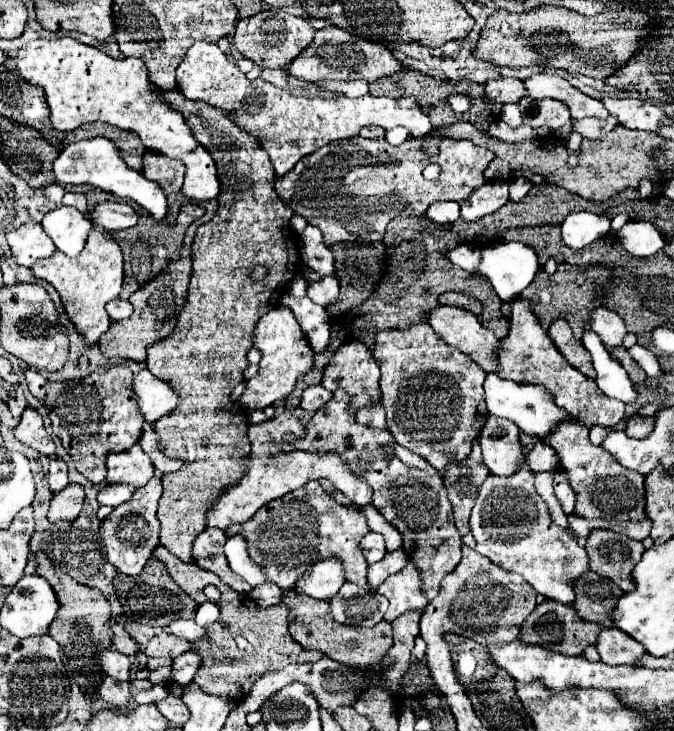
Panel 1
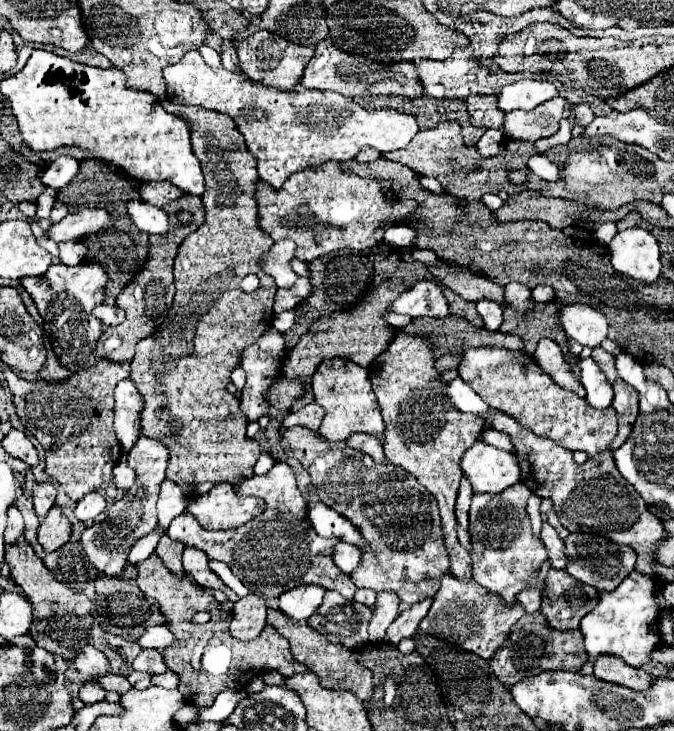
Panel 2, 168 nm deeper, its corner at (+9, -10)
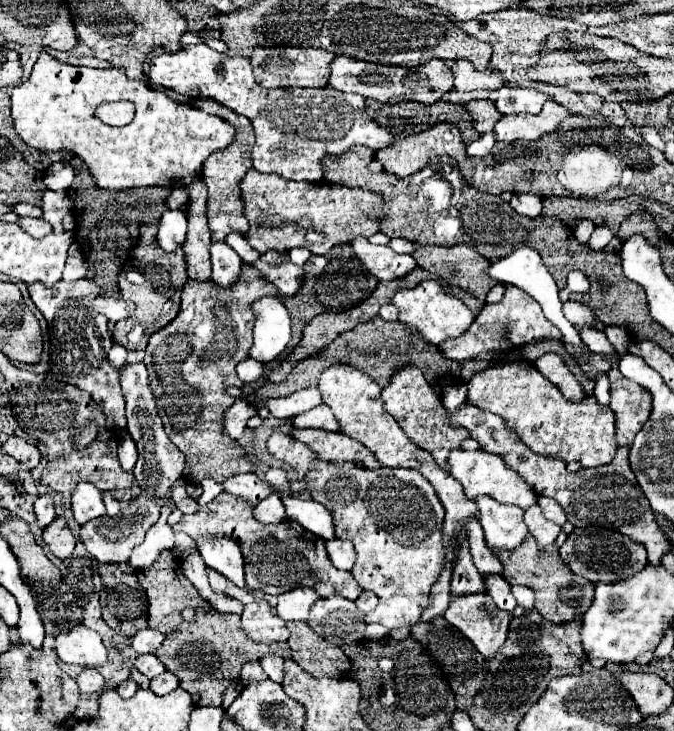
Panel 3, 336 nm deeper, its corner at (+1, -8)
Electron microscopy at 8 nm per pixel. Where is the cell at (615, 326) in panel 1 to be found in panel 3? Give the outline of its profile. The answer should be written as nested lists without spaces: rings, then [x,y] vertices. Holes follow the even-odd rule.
[[[577,301],[563,303],[563,315],[577,327],[577,329],[589,329],[591,323],[597,321],[595,309],[591,305],[583,305]]]

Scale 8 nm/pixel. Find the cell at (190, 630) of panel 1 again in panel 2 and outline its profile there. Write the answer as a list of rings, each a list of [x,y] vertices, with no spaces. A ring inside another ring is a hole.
[[[155,625],[145,629],[145,633],[137,639],[141,649],[159,649],[163,651],[173,643],[173,633],[165,625]]]

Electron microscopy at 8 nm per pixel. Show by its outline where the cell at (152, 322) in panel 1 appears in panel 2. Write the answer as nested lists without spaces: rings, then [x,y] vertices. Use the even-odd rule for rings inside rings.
[[[181,195],[179,199],[175,199],[173,203],[165,205],[165,213],[169,215],[169,235],[165,239],[161,239],[159,235],[149,237],[149,257],[145,261],[145,267],[137,273],[137,277],[125,285],[125,289],[117,295],[117,305],[125,309],[127,319],[121,325],[115,327],[107,327],[97,343],[97,357],[107,357],[113,361],[131,361],[135,355],[135,343],[149,337],[165,319],[173,295],[175,295],[175,285],[173,285],[173,259],[177,255],[177,249],[181,245],[181,241],[193,233],[197,227],[203,225],[203,217],[205,217],[205,209],[201,203],[201,197],[195,195]],[[179,211],[187,211],[191,213],[191,221],[189,223],[181,223],[177,219]]]

